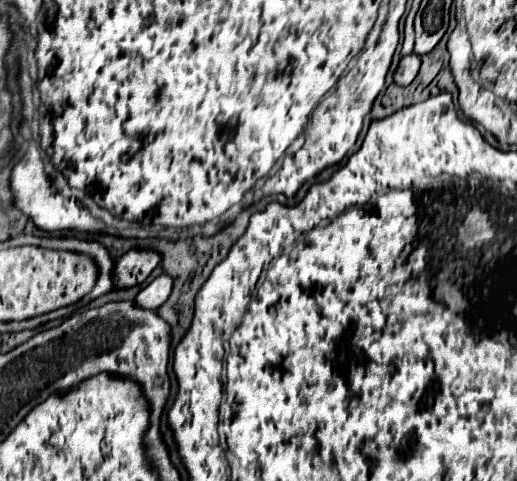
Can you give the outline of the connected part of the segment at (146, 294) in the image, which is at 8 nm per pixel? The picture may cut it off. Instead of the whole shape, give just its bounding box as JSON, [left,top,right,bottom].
[135,274,173,308]

